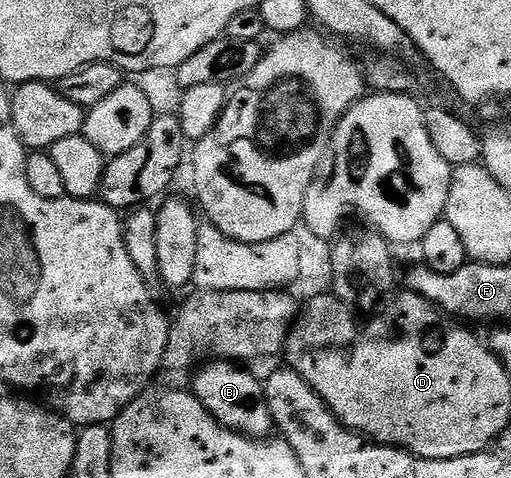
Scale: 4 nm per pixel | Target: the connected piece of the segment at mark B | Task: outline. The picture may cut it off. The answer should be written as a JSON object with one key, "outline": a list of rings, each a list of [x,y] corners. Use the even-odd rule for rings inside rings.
{"outline":[[[212,359],[209,365],[201,364],[191,378],[190,389],[206,407],[206,411],[220,425],[243,433],[245,437],[264,439],[273,432],[270,407],[266,403],[263,381],[255,378],[251,371],[233,360]]]}

